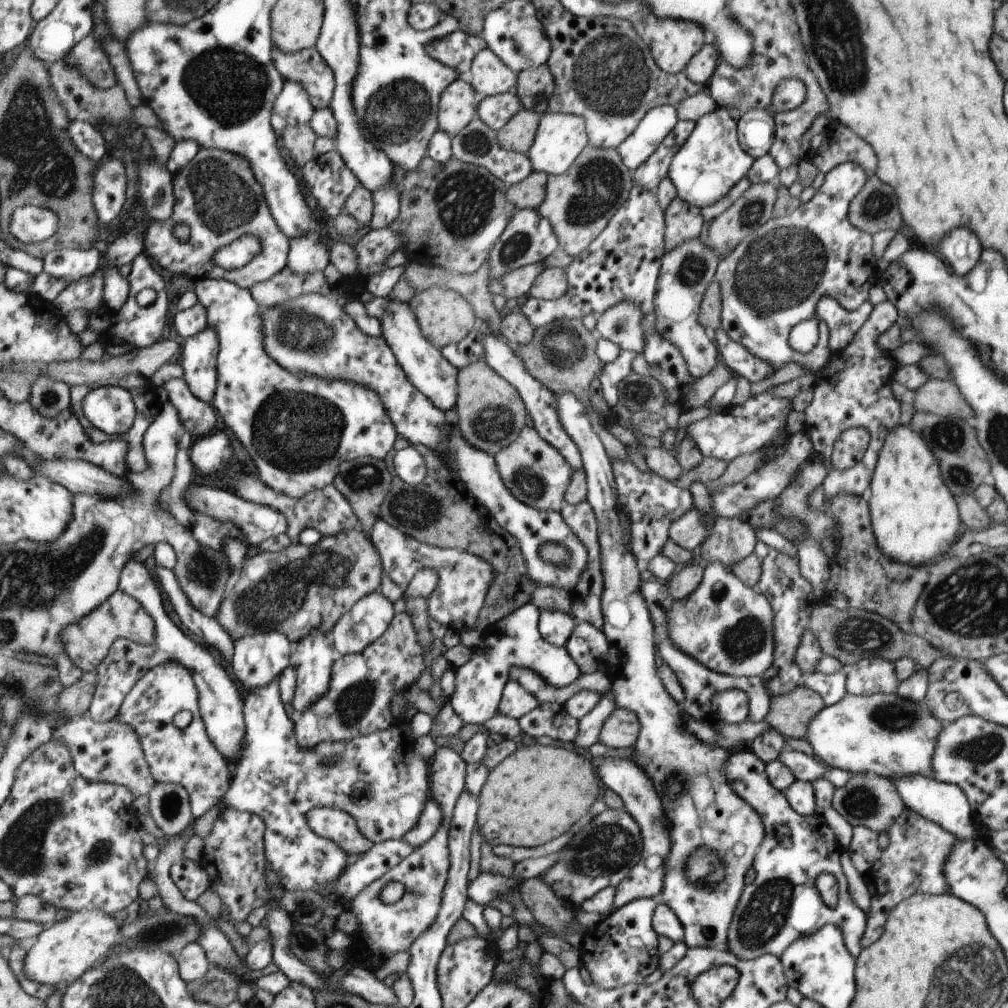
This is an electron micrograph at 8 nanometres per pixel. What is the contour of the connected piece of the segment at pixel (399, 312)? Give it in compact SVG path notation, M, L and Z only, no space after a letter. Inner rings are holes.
M388 300L383 315L378 319L384 340L391 346L396 360L412 385L441 411L451 410L457 403L457 368L449 364L442 356L441 350L423 335L410 306L407 303Z

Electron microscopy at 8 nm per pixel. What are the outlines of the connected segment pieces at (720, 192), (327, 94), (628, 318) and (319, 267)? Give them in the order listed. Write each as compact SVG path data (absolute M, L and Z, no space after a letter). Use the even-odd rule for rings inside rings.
M715 107L710 113L700 116L687 140L673 155L668 166L669 180L675 187L677 197L698 209L717 203L739 180L751 170L754 159L737 144L735 122L724 108Z
M275 44L274 60L277 70L284 76L285 80L302 84L306 88L316 110L330 106L337 86L336 73L331 66L329 66L328 61L324 59L324 56L321 56L321 53L316 47L288 53Z
M617 303L596 318L594 333L616 344L620 349L639 355L644 348L640 327L641 311L630 303Z
M317 233L291 239L288 266L302 275L325 270L329 264L329 249Z

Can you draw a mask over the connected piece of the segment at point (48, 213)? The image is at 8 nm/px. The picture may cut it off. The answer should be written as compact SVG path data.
M23 205L13 215L15 237L24 243L43 243L59 229L58 214L46 206Z

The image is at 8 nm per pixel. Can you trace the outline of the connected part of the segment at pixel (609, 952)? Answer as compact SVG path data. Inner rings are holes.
M645 897L624 904L602 921L583 930L578 944L578 958L582 971L598 989L614 989L624 984L643 983L643 978L657 968L657 936L651 930L651 912L660 903L658 898Z

